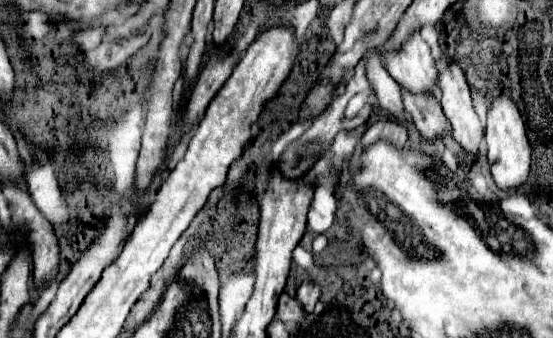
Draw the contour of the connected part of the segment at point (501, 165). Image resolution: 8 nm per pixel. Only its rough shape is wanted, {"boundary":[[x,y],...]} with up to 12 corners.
{"boundary":[[508,96],[488,110],[488,162],[500,190],[528,182],[530,142]]}

